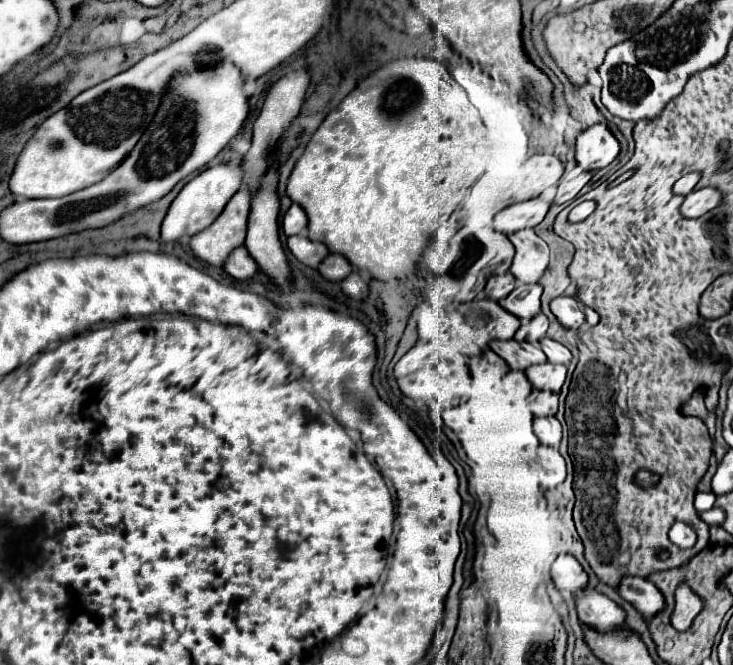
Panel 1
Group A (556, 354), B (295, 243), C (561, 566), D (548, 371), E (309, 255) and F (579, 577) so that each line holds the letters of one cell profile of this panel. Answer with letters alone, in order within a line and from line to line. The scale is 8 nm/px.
A
B E
C F
D

